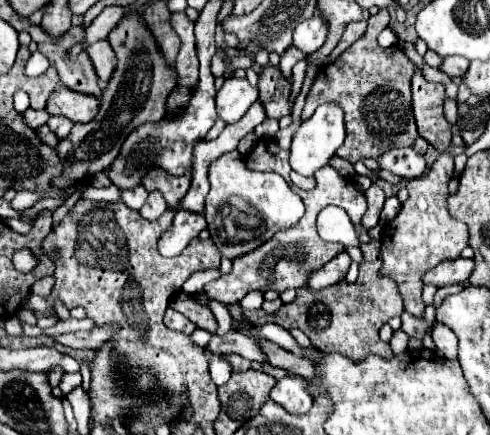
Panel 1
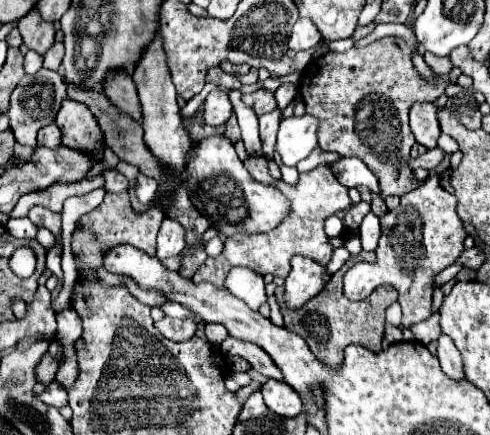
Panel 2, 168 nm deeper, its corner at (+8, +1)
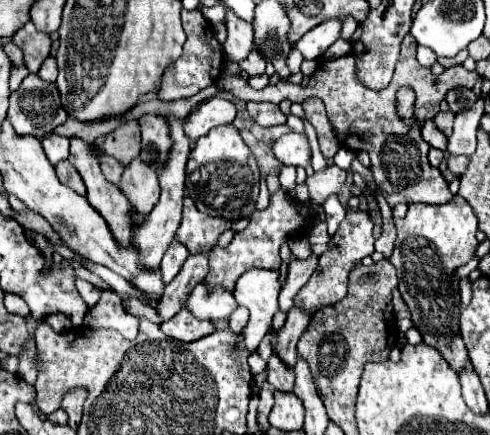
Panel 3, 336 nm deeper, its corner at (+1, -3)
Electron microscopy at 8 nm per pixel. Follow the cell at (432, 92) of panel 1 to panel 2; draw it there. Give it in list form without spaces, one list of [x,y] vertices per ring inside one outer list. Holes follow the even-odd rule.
[[[416,103],[410,111],[410,127],[416,141],[428,149],[436,147],[440,137],[440,125],[436,117],[436,107],[432,103]]]

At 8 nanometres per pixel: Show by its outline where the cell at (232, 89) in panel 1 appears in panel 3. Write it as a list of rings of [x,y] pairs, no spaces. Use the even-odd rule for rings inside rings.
[[[211,97],[209,101],[201,103],[195,111],[187,115],[187,137],[191,141],[197,141],[199,137],[207,135],[209,129],[219,125],[229,125],[235,119],[235,105],[221,97]]]

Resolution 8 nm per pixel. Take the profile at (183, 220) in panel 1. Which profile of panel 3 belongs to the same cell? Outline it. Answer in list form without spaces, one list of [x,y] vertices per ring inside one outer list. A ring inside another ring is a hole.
[[[173,239],[173,243],[169,245],[169,249],[165,251],[163,255],[163,261],[161,261],[161,275],[163,275],[163,281],[169,283],[181,269],[183,261],[187,259],[189,251],[183,247],[183,243],[179,243],[177,239]]]

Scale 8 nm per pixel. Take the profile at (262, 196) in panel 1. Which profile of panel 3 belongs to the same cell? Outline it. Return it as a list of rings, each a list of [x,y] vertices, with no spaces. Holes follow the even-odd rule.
[[[233,125],[215,127],[205,137],[197,139],[187,161],[185,195],[195,201],[199,211],[211,217],[223,217],[227,221],[245,219],[255,211],[257,191],[259,167]]]

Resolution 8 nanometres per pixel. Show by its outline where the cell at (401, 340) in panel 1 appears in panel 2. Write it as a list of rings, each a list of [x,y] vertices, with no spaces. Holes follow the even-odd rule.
[[[430,175],[418,189],[402,195],[400,205],[394,211],[388,211],[380,219],[380,223],[382,223],[382,237],[376,249],[376,257],[378,257],[376,263],[370,265],[360,261],[352,265],[344,275],[344,295],[348,299],[366,299],[379,284],[381,285],[381,282],[388,282],[400,295],[398,303],[402,305],[402,311],[404,311],[402,325],[410,327],[412,323],[420,323],[432,315],[434,279],[442,269],[450,267],[460,257],[460,253],[464,251],[464,239],[468,233],[464,229],[464,223],[456,215],[456,197],[438,185],[438,175]]]

